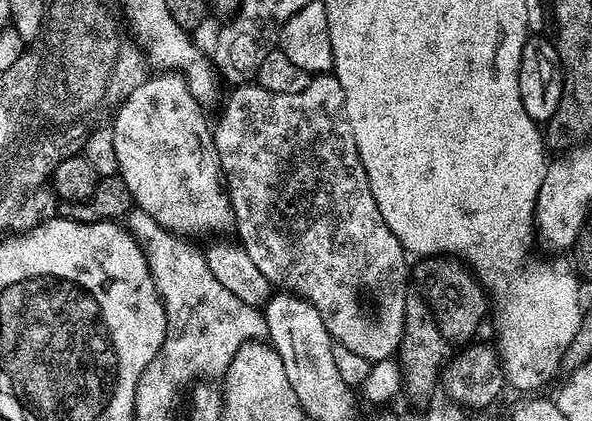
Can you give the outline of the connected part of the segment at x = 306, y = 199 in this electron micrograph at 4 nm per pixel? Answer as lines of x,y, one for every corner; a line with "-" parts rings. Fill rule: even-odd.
315,75
312,76
309,87
305,87
305,91
297,91
297,95
277,95
257,83
237,85
230,92
227,102
223,105
223,114
220,115
219,122
214,122
213,136
219,152
219,167
223,171
227,198
231,201
233,229
234,232
239,232
238,244
243,246
249,259
253,259
261,275
265,275
265,279
271,282
272,286
296,293
298,297
303,297
309,303
313,303
313,307
317,307
325,327
331,333
332,341
349,347
349,351
372,363
394,358
403,343
403,276
407,273
409,254
397,239
397,235
389,231
385,219
381,219
377,199
373,199
367,172
361,163
361,155
357,151
357,143
353,139
353,131
345,111
345,91
341,91
341,83
334,75

